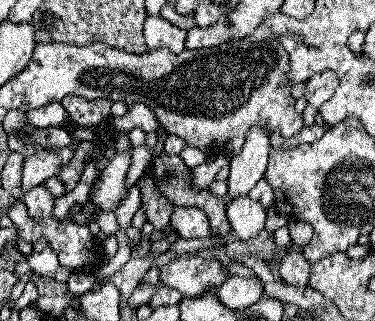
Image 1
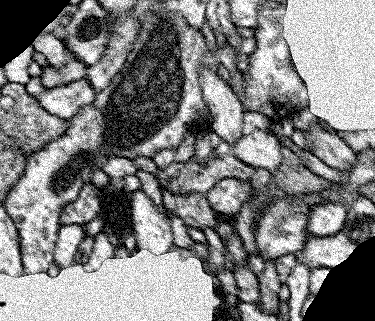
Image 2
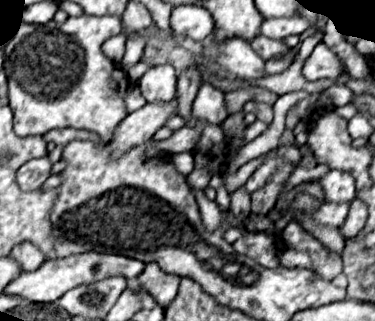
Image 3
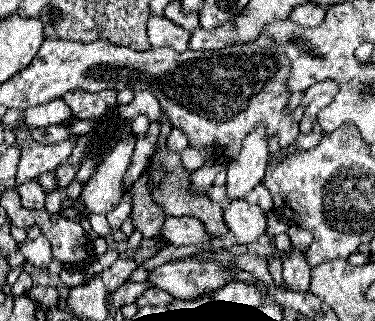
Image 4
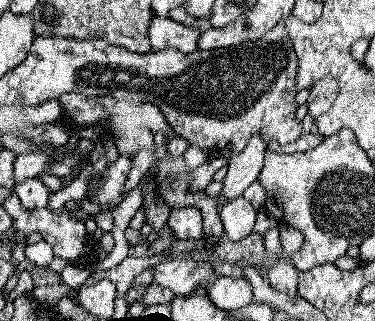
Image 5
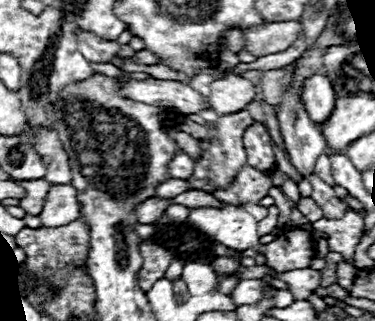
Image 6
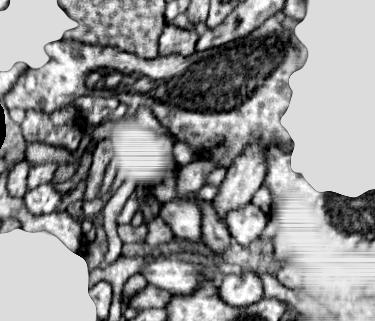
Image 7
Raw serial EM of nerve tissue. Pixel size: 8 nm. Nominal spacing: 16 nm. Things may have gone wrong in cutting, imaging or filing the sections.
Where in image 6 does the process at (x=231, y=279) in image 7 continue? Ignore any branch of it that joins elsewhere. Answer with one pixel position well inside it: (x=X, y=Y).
(x=320, y=97)

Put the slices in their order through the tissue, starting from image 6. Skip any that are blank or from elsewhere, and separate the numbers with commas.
6, 2, 4, 1, 5, 3, 7

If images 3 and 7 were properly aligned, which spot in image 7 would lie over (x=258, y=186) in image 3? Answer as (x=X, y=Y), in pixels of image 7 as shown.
(x=109, y=163)

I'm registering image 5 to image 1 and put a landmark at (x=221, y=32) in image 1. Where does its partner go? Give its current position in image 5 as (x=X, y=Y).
(x=238, y=33)

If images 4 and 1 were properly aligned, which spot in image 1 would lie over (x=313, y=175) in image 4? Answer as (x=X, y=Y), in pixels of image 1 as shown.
(x=314, y=169)

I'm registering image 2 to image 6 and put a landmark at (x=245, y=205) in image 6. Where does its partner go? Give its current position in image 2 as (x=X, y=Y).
(x=175, y=220)

